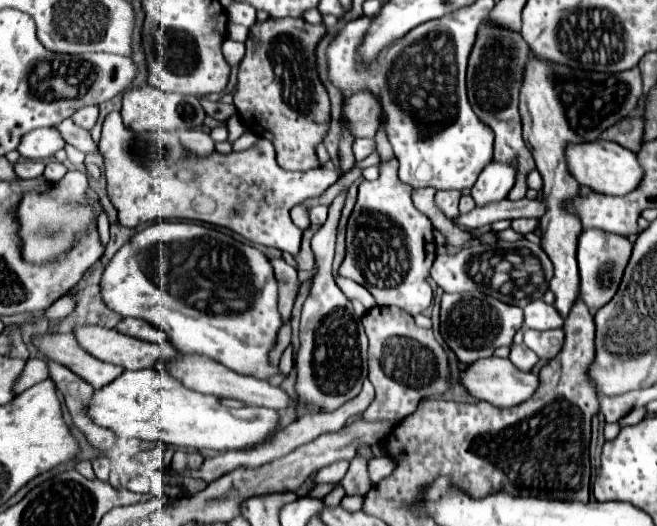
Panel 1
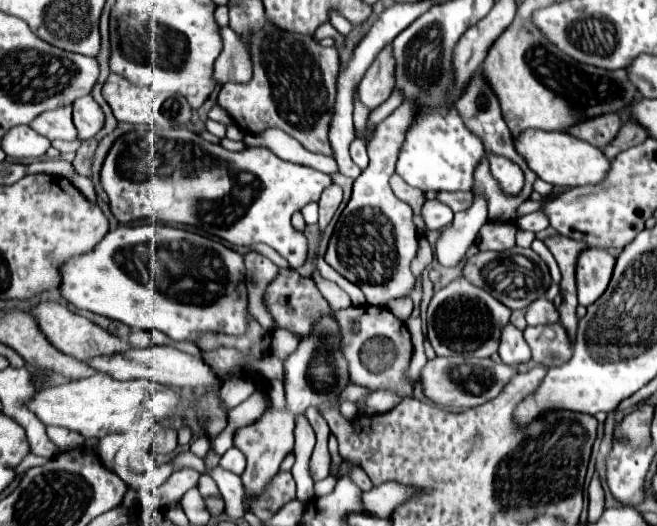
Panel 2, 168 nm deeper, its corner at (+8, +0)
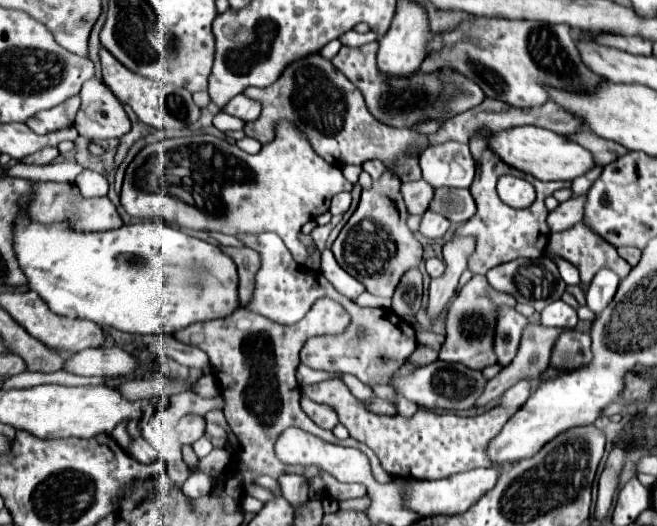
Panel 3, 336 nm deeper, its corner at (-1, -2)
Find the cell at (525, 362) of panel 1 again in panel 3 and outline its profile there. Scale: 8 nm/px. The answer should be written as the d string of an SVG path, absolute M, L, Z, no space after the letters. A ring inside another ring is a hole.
M499 309L497 329L495 329L495 353L499 363L505 367L513 361L519 349L519 339L523 335L523 327L527 327L529 319L517 313L515 309Z

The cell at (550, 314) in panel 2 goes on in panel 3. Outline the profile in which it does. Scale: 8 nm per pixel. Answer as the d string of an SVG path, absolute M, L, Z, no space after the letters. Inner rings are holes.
M555 301L541 311L541 325L545 325L545 327L575 329L577 323L579 323L577 311L563 301Z

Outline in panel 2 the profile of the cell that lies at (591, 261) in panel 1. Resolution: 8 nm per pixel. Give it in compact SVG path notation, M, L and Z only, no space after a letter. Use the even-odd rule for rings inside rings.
M590 247L578 257L576 283L578 283L578 303L592 305L608 287L614 269L614 257L602 249Z

